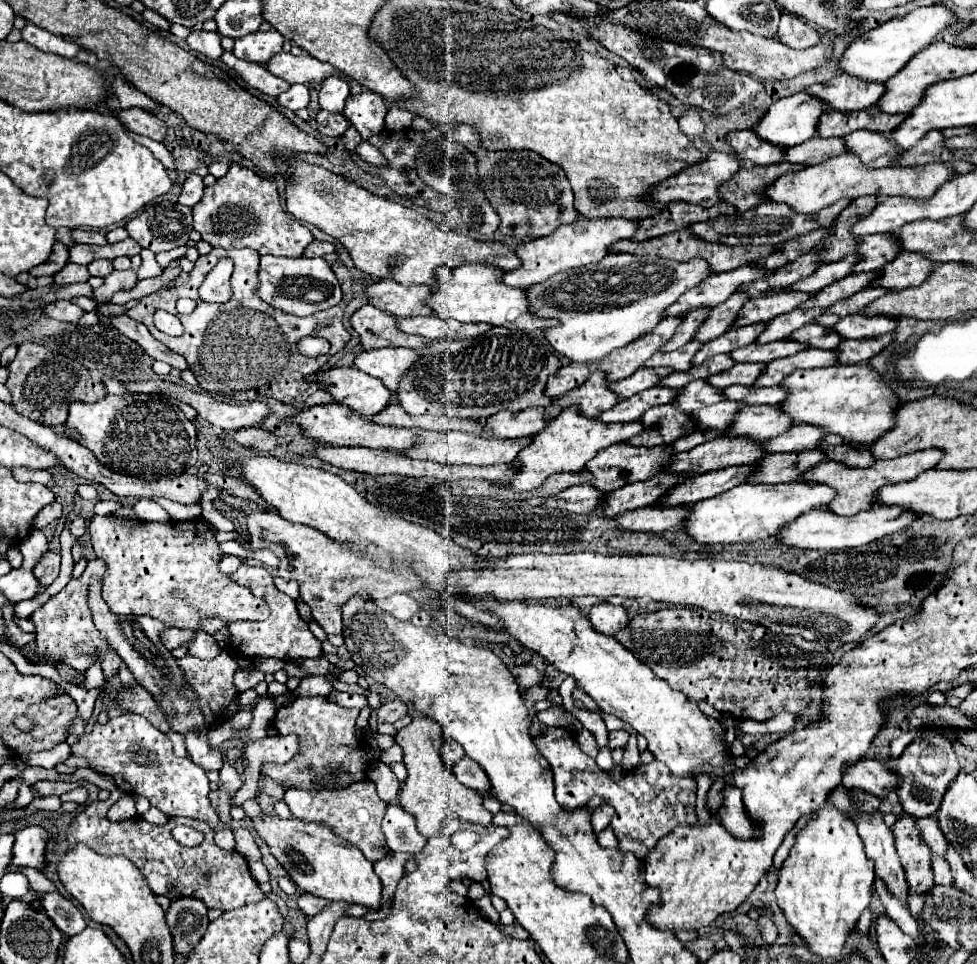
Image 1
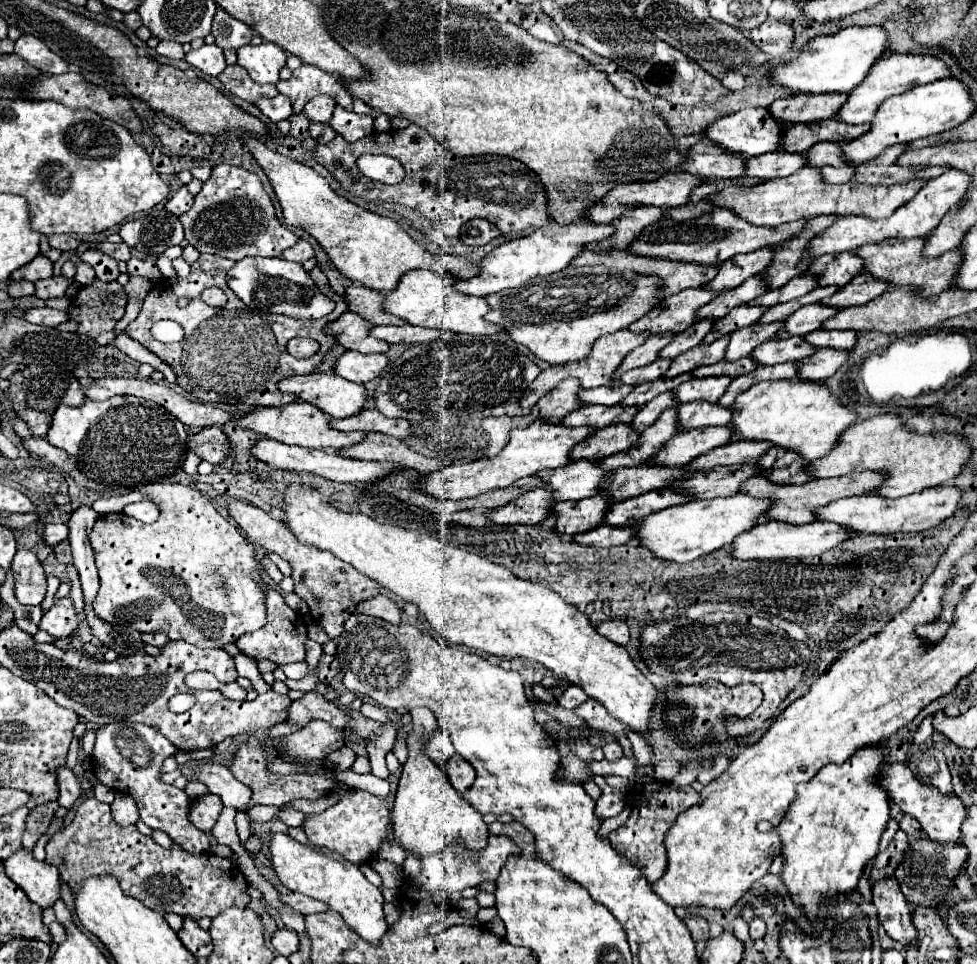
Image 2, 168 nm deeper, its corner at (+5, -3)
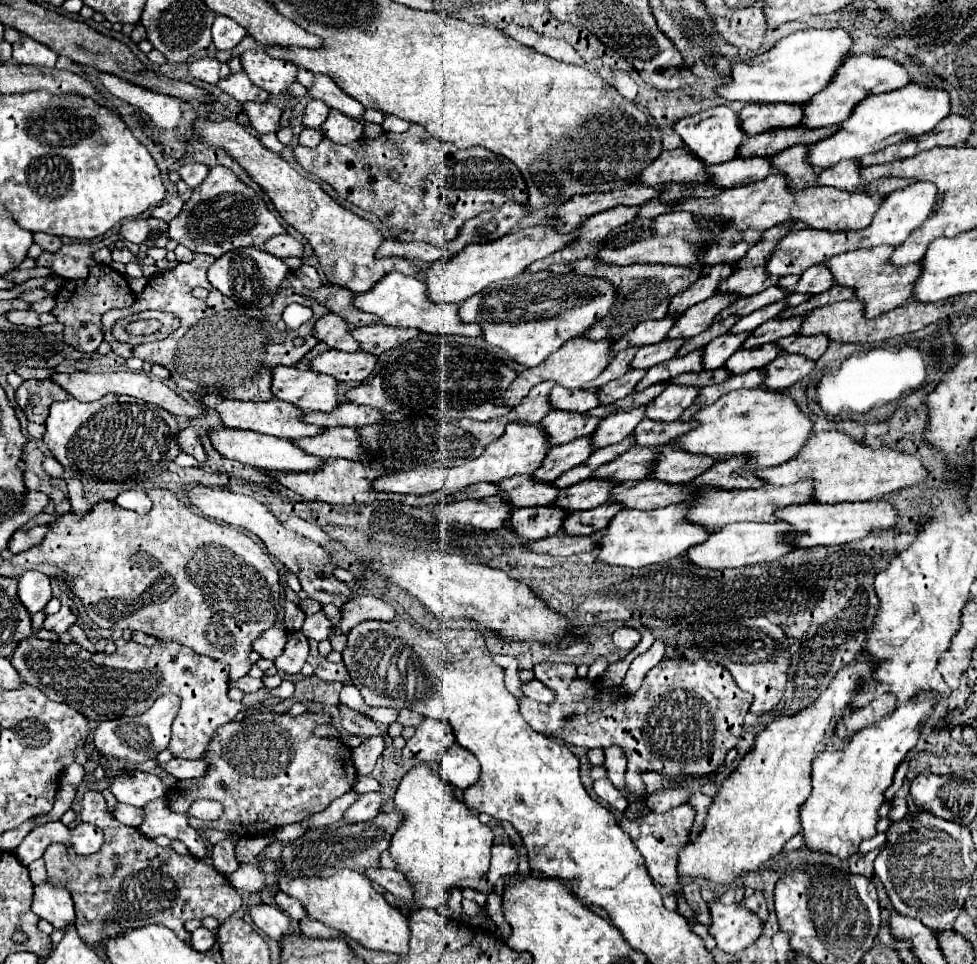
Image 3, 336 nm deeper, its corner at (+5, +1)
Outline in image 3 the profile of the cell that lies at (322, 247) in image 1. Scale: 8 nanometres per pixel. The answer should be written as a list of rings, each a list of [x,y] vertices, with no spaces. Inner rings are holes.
[[[278,234],[278,236],[268,238],[262,244],[262,250],[276,256],[276,258],[288,258],[288,256],[300,258],[304,254],[304,246],[296,238],[292,238],[290,234]]]

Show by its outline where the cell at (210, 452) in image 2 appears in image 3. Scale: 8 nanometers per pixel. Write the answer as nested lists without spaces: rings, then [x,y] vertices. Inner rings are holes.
[[[194,428],[180,430],[176,442],[178,442],[178,446],[180,446],[180,450],[182,450],[184,454],[194,456],[198,462],[204,462],[204,460],[206,460],[206,452],[204,452],[204,448],[202,448],[202,444],[200,444],[200,438],[198,438],[198,434],[196,434]]]

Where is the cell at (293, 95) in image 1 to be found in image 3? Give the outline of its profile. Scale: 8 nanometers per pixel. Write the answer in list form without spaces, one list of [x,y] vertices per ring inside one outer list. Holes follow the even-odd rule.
[[[244,102],[242,104],[248,120],[250,120],[250,126],[256,130],[256,134],[268,134],[268,132],[276,132],[278,128],[278,120],[280,120],[280,108],[276,108],[274,104],[270,102]]]

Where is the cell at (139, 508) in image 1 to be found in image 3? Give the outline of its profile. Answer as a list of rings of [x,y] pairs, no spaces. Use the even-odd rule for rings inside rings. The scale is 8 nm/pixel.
[[[144,490],[120,492],[118,498],[116,498],[116,504],[126,508],[126,510],[134,510],[138,514],[146,514],[152,508],[152,500],[148,498],[148,494]]]

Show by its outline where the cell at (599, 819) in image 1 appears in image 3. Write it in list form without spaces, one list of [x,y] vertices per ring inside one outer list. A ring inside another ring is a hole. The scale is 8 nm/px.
[[[600,778],[600,780],[596,780],[594,782],[594,792],[604,800],[604,802],[608,802],[614,810],[620,810],[620,812],[624,812],[626,808],[628,808],[628,800],[610,784],[610,780],[608,778]]]

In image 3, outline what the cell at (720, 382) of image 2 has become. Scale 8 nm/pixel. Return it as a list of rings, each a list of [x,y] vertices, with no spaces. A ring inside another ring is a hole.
[[[666,386],[664,392],[646,404],[646,418],[660,420],[660,422],[672,422],[676,420],[688,404],[694,402],[698,396],[698,388],[682,388],[682,386]]]

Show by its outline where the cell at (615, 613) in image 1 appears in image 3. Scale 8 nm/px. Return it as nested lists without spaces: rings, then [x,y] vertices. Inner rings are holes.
[[[616,628],[612,634],[612,640],[616,648],[620,650],[632,650],[640,642],[640,634],[634,628]]]

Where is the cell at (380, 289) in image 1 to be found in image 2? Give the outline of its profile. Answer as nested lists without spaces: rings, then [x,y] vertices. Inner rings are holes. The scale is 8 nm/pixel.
[[[364,286],[348,288],[348,310],[358,312],[374,326],[378,326],[378,324],[400,326],[402,322],[406,322],[406,320],[400,320],[398,316],[392,316],[390,312],[384,312],[384,300],[386,300],[386,296],[372,288],[364,288]]]

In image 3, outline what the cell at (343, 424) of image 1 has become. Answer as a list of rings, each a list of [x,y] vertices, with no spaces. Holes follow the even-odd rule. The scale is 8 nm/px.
[[[206,394],[200,398],[200,402],[212,410],[216,410],[220,414],[220,420],[228,426],[228,428],[238,428],[238,430],[254,430],[260,434],[268,434],[268,436],[276,436],[276,438],[286,438],[286,440],[294,440],[294,438],[304,438],[304,436],[316,436],[320,434],[322,428],[312,426],[312,424],[304,424],[302,422],[302,410],[296,408],[290,402],[282,402],[278,398],[272,398],[268,402],[240,402],[240,400],[228,400],[222,398],[220,394]]]

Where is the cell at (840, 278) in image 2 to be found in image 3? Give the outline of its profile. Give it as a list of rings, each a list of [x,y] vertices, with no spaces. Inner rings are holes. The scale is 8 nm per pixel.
[[[812,266],[808,268],[808,272],[800,274],[800,276],[784,276],[778,280],[778,288],[782,288],[788,294],[794,292],[804,292],[804,294],[820,294],[824,290],[828,290],[834,284],[832,274],[828,272],[826,266]]]

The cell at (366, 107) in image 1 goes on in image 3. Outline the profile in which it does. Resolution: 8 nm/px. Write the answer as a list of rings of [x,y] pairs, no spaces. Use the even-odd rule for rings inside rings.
[[[330,110],[326,122],[320,126],[326,138],[332,138],[336,144],[350,144],[358,138],[362,138],[364,124],[360,120],[348,118],[338,110]]]

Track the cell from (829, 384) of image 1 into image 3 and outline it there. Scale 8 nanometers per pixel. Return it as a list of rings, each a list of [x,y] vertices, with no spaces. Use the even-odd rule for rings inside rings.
[[[764,388],[736,390],[720,396],[714,404],[700,408],[694,414],[698,422],[692,432],[676,438],[672,448],[692,454],[702,454],[714,460],[726,460],[732,456],[746,456],[748,468],[762,470],[768,466],[780,466],[794,458],[806,440],[812,436],[812,422],[800,412],[800,408],[782,392]]]

